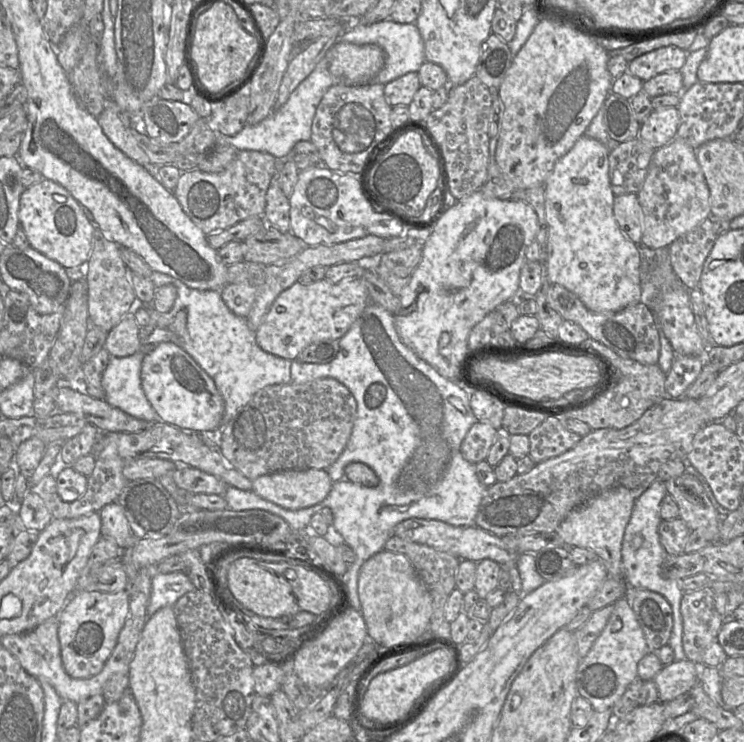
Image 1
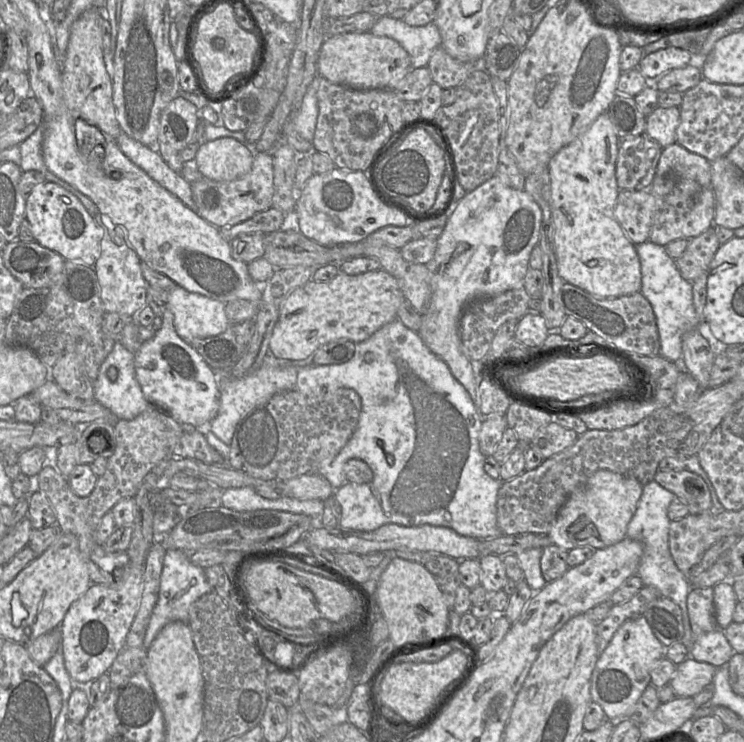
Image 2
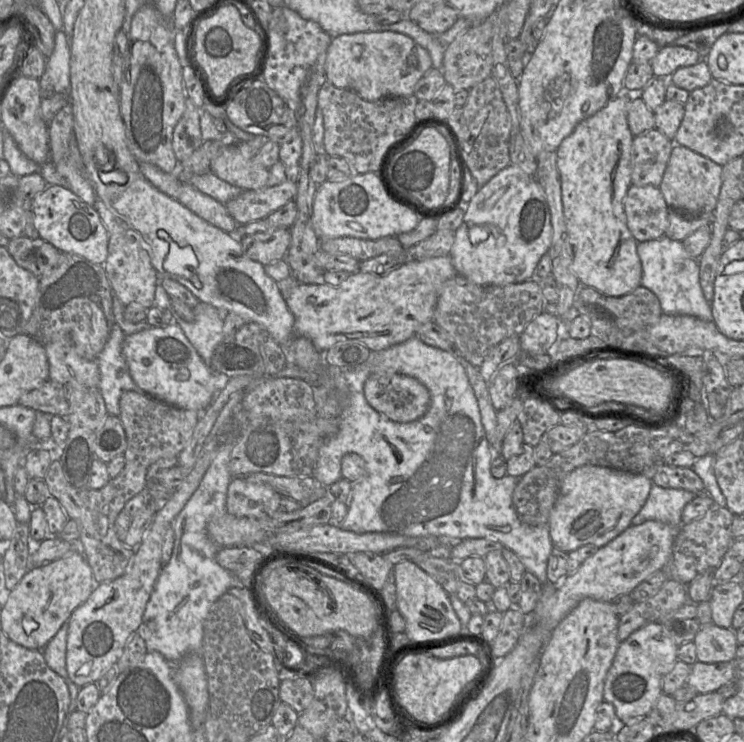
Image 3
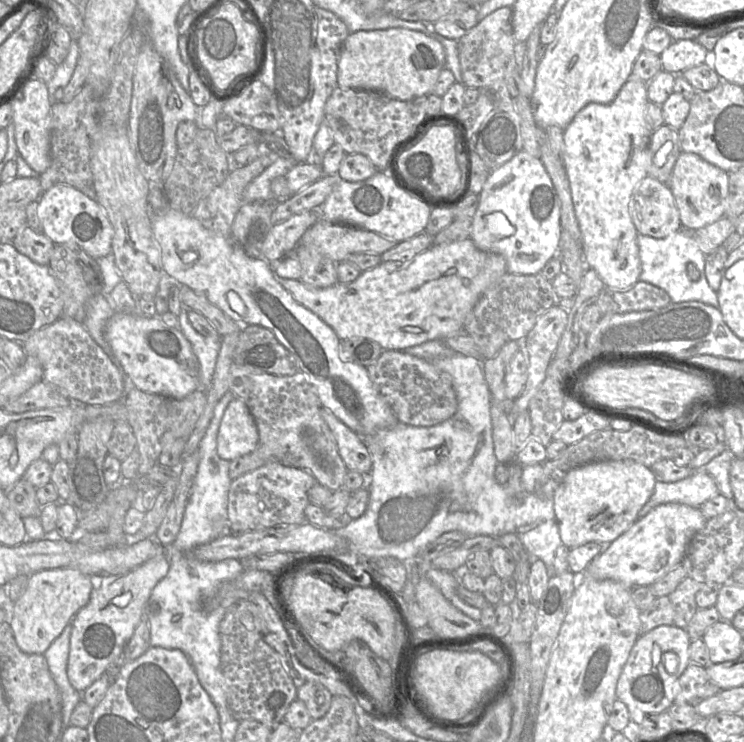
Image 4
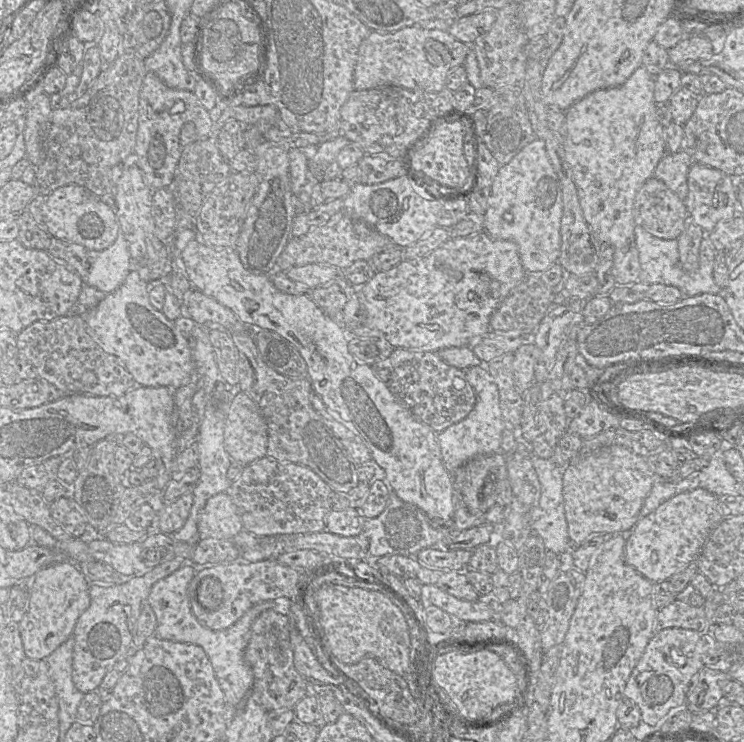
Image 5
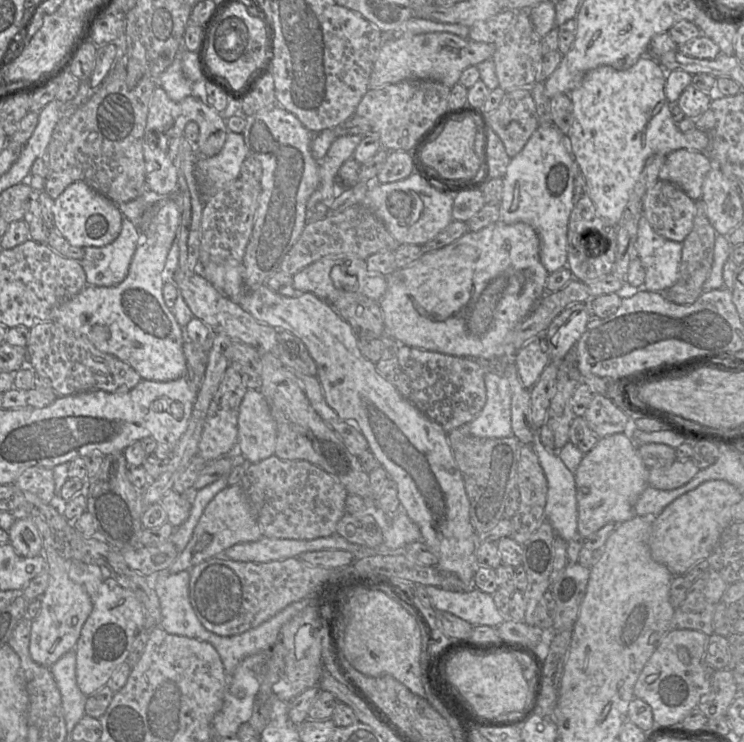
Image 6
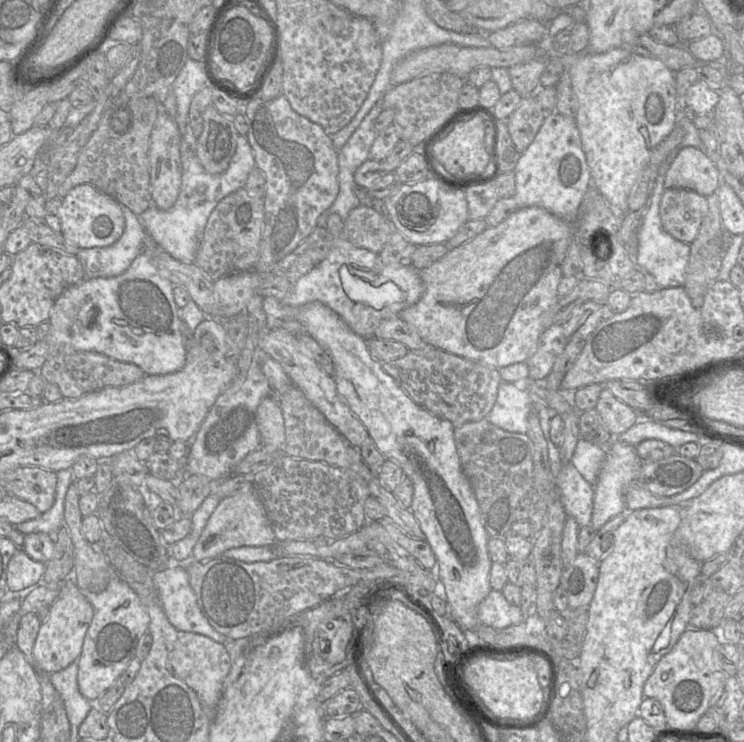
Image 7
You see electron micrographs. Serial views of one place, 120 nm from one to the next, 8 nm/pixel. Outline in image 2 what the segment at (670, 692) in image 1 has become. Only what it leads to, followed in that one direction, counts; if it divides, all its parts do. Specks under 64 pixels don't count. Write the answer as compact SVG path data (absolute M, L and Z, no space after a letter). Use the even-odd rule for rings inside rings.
M688 657L677 665L669 685L677 698L693 697L712 684L716 667Z

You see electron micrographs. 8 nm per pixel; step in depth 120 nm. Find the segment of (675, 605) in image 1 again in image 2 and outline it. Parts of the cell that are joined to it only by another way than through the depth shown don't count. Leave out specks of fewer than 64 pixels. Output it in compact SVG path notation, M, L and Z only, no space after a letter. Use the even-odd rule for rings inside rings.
M654 480L644 485L636 512L628 524L626 534L628 538L636 540L643 545L643 555L638 565L636 575L640 577L644 586L655 587L661 596L671 599L681 608L684 626L684 636L681 643L688 649L690 656L694 636L688 616L687 596L691 589L691 584L688 581L687 575L681 572L675 564L669 549L670 520L667 516L667 510L670 503L676 497L675 494L663 488Z

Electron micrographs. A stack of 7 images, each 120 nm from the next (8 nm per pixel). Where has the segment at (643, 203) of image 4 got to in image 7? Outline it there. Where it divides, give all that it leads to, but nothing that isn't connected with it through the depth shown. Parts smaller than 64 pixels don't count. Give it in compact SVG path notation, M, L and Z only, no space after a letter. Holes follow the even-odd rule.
M665 188L659 204L663 229L687 244L695 240L707 212L706 197L682 188Z

